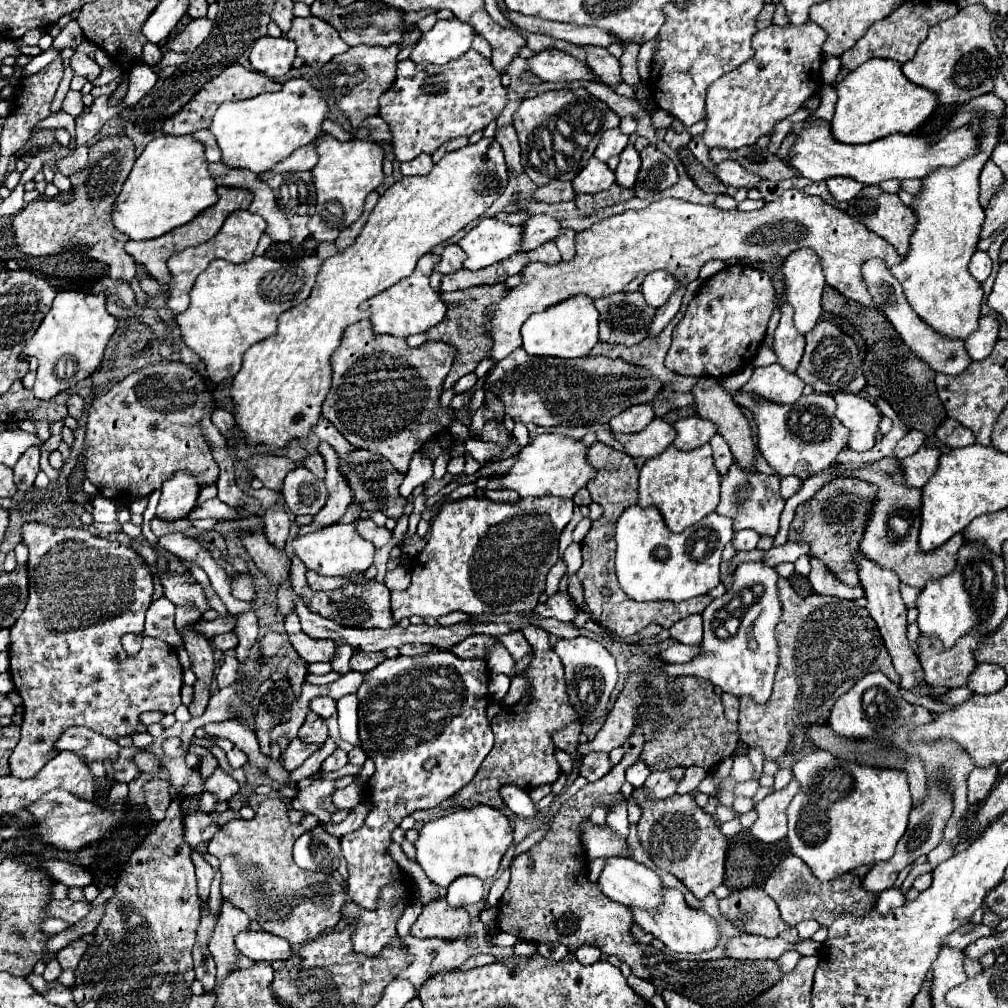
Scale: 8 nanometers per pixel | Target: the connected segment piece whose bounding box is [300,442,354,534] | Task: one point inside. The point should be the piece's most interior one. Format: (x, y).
(339, 492)

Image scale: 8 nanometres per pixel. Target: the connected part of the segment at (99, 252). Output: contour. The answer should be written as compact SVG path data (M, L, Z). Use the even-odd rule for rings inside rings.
M126 134L106 136L94 146L90 146L90 156L84 172L76 172L70 176L74 202L62 204L50 198L38 198L26 204L26 208L22 208L14 216L12 226L18 250L32 258L50 258L64 254L70 246L76 246L76 250L84 252L88 258L108 264L110 278L132 282L136 276L136 262L132 262L132 256L124 252L124 242L128 238L122 232L118 232L116 226L112 226L110 212L112 212L112 202L116 200L116 194L120 192L124 178L130 174L134 160L136 160L136 148Z

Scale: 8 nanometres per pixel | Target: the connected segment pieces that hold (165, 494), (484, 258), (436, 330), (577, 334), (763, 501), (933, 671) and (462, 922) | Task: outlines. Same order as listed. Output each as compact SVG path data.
M188 472L174 474L174 478L164 482L162 486L156 518L164 522L176 522L180 518L186 518L196 504L198 492L200 492L200 486Z
M482 218L458 246L466 252L464 268L480 270L520 252L520 226L500 222L498 218Z
M494 284L494 286L478 286L478 288L458 290L458 292L440 292L440 300L448 306L448 312L446 312L446 316L444 316L444 320L440 324L426 330L426 338L430 342L446 342L456 350L452 370L446 376L442 390L452 388L462 376L470 374L476 368L476 364L492 348L492 340L486 338L486 330L484 330L484 310L488 308L488 304L498 302L506 294L506 290L508 288L504 284Z
M580 294L572 296L540 314L532 314L522 326L522 348L532 356L560 356L560 358L582 358L598 342L600 314L594 308L592 298Z
M734 460L730 464L728 472L722 476L722 500L716 508L716 512L722 516L730 516L734 520L736 532L744 530L744 528L752 528L758 534L776 536L780 512L786 504L786 500L778 492L778 486L780 486L778 476L766 476L756 470L746 470Z
M968 634L968 638L960 638L952 650L944 650L944 646L932 642L932 638L920 636L920 664L924 670L924 680L930 686L964 686L968 674L976 668L972 650L984 638L984 634Z
M436 900L424 906L416 924L412 926L416 938L442 938L442 940L470 940L470 916L464 908L452 910L446 900Z

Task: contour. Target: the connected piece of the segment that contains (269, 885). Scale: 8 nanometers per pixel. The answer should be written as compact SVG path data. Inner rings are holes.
M280 798L264 800L252 820L230 820L214 834L208 842L208 852L220 860L222 872L222 896L230 900L236 908L248 914L250 920L256 920L264 932L276 934L290 944L304 944L322 932L334 928L340 920L340 906L346 902L346 890L336 878L324 872L308 872L294 864L292 860L292 844L300 834L312 830L318 824L316 816L306 816L300 824L292 824L288 820L288 804Z

